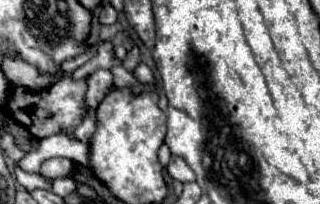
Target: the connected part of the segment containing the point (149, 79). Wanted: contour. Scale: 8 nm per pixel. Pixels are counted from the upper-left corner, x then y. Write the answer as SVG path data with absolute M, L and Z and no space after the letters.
M140 63L140 65L134 69L134 77L136 77L140 83L144 83L144 85L156 83L156 79L154 79L154 75L152 75L150 67L148 67L148 65L144 65L144 63Z

